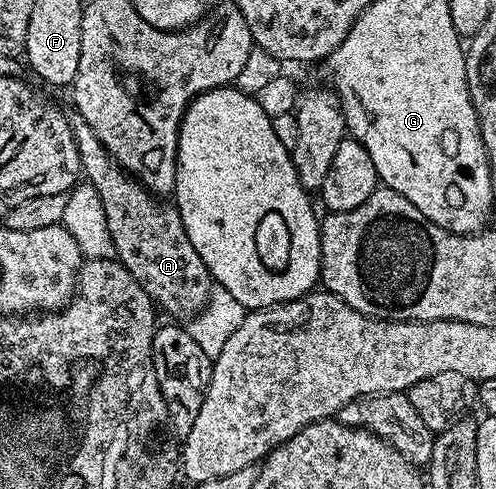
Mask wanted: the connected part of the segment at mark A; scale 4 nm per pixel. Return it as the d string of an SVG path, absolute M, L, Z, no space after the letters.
M70 116L69 126L75 135L75 147L79 151L84 180L91 187L95 187L95 192L103 203L103 215L107 217L107 231L111 231L111 243L117 252L116 260L120 261L121 266L137 280L139 287L147 291L154 306L162 314L170 313L173 316L170 318L173 319L192 319L209 302L209 293L215 287L215 282L209 276L203 259L199 259L199 251L195 251L195 247L191 247L191 239L187 239L187 231L183 227L183 219L176 204L169 202L168 205L165 202L168 200L158 199L136 177L126 173L105 150L103 143L99 143L99 135L95 135L91 127L87 127L82 117Z

